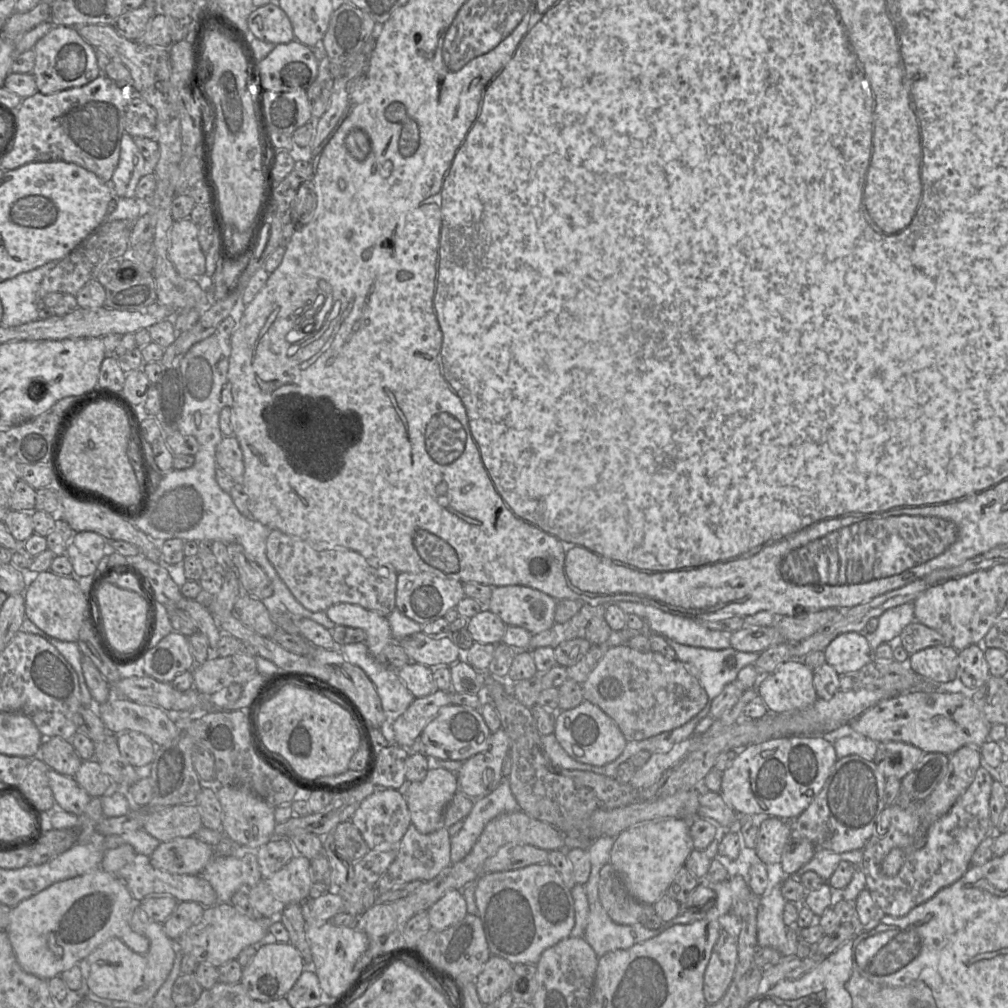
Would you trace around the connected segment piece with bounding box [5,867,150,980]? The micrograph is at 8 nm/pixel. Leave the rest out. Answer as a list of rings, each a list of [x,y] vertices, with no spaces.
[[[101,867],[86,874],[56,882],[11,908],[5,931],[21,968],[50,980],[78,965],[110,938],[119,938],[138,954],[148,951],[150,941],[134,932],[130,919],[136,901],[125,883]]]

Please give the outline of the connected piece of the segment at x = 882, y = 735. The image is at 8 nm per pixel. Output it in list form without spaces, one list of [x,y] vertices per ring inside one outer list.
[[[910,691],[883,699],[849,722],[853,732],[876,742],[900,741],[926,752],[950,756],[963,746],[980,748],[988,739],[992,724],[978,709],[970,694]]]

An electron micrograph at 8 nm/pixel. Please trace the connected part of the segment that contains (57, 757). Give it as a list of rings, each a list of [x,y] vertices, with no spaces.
[[[60,737],[44,739],[39,757],[49,769],[68,777],[74,777],[82,763],[72,743]]]

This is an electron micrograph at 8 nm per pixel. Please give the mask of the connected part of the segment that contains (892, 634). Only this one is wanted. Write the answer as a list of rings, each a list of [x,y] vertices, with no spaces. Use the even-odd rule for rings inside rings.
[[[907,602],[886,610],[879,617],[877,629],[872,633],[863,633],[873,652],[882,643],[898,639],[902,630],[914,619],[914,603]]]

